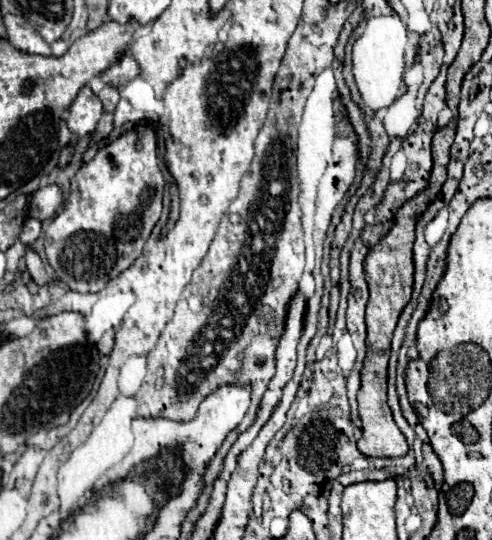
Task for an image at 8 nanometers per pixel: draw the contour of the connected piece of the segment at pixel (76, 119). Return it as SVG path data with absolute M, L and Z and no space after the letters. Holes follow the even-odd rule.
M86 85L78 93L76 101L70 105L70 117L66 119L68 129L72 133L76 133L78 137L86 137L86 135L90 135L96 129L100 117L102 117L102 103L90 91L90 87ZM72 107L74 107L74 111L72 111Z

